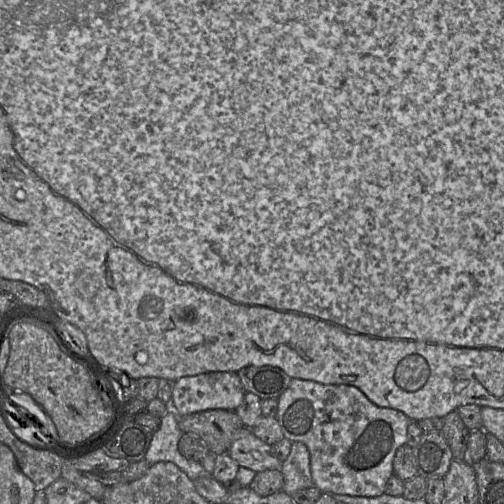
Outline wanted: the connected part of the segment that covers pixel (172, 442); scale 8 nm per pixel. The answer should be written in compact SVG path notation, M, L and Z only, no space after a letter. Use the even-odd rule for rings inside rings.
M170 408L160 418L160 427L152 433L144 460L149 464L172 462L192 481L201 477L212 476L200 462L188 460L179 452L178 442L183 432L178 426L178 418Z

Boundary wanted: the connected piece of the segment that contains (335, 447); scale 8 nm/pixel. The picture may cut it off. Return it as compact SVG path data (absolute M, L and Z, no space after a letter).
M296 378L278 397L276 418L285 438L307 446L313 487L322 493L361 497L385 493L396 451L407 442L411 421L397 409L375 405L356 386Z

